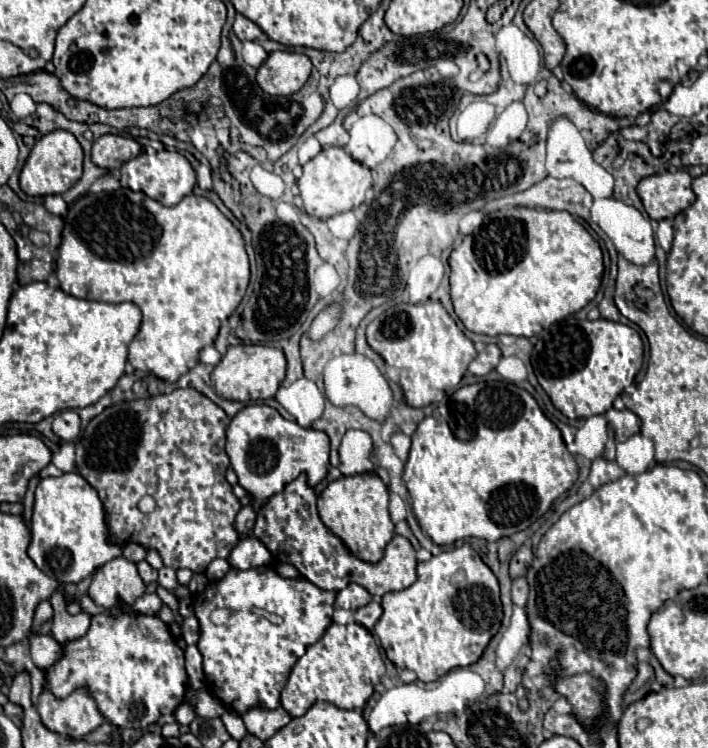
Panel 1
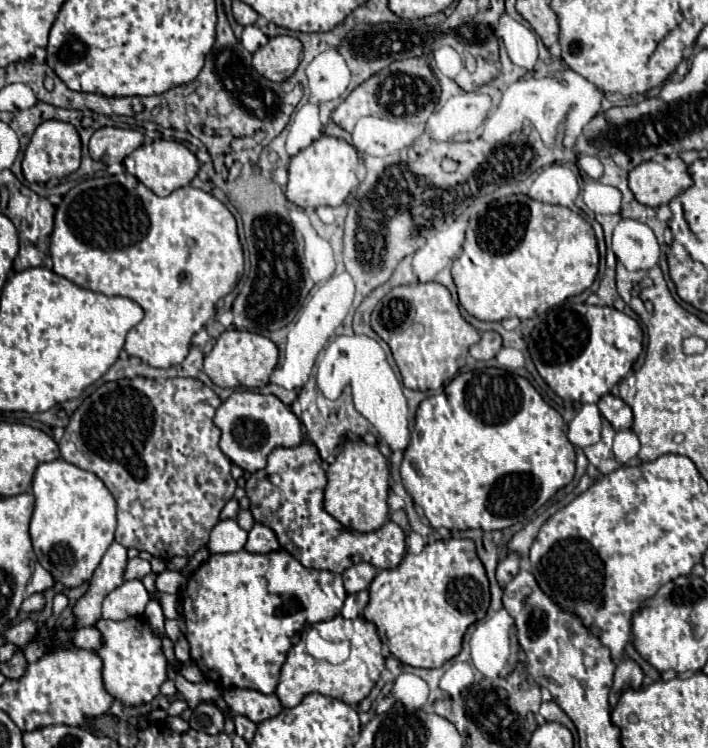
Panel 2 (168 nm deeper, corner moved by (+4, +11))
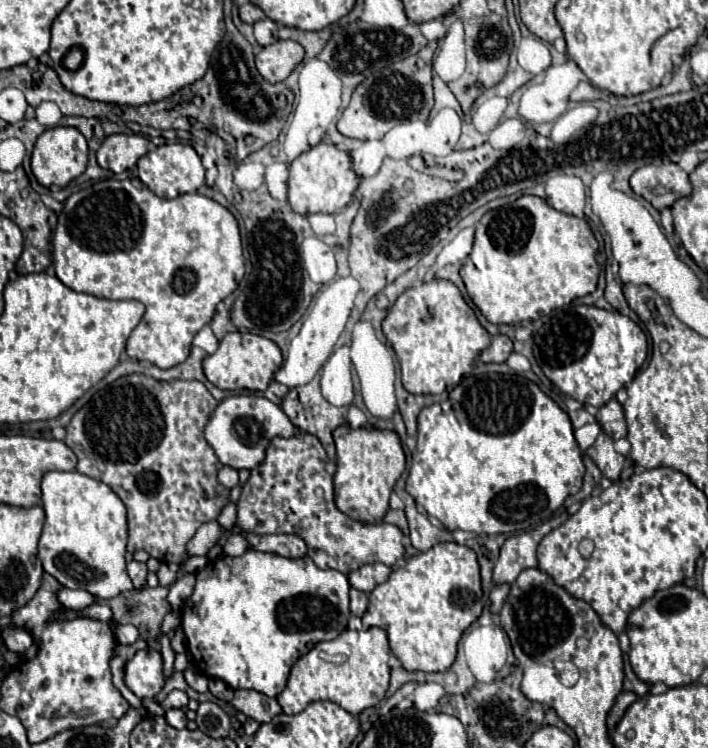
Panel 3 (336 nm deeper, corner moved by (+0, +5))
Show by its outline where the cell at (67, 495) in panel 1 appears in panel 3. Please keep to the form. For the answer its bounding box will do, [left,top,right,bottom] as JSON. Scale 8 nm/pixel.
[38,471,132,599]

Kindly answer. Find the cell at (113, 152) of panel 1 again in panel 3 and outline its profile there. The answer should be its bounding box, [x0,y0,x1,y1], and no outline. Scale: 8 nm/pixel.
[96,135,148,173]

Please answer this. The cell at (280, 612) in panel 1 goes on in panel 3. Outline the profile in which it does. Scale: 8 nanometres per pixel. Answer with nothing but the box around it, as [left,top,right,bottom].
[180,549,350,697]

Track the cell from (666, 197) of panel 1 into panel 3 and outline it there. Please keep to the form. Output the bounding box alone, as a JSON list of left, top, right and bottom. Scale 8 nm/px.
[630,163,692,211]

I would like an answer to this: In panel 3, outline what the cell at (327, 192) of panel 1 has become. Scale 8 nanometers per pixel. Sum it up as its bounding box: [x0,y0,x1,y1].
[288,143,358,213]

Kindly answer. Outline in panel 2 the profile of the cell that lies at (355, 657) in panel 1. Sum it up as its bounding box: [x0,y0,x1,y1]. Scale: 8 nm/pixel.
[276,615,384,707]

